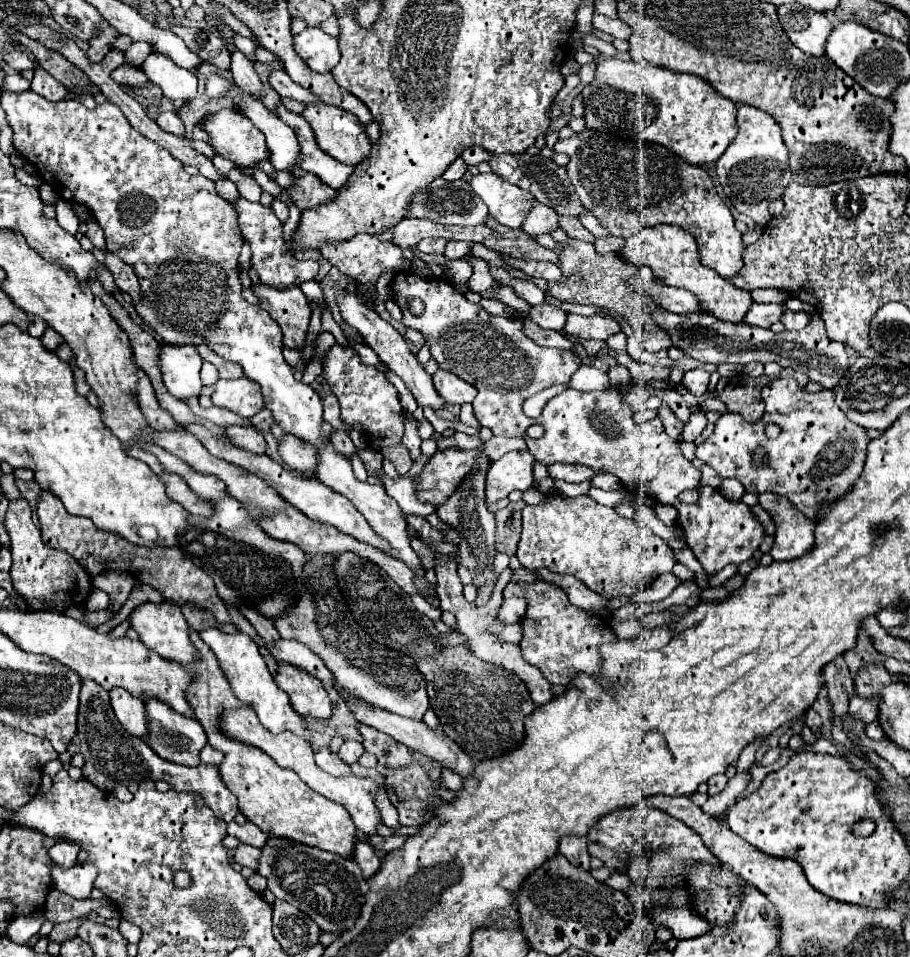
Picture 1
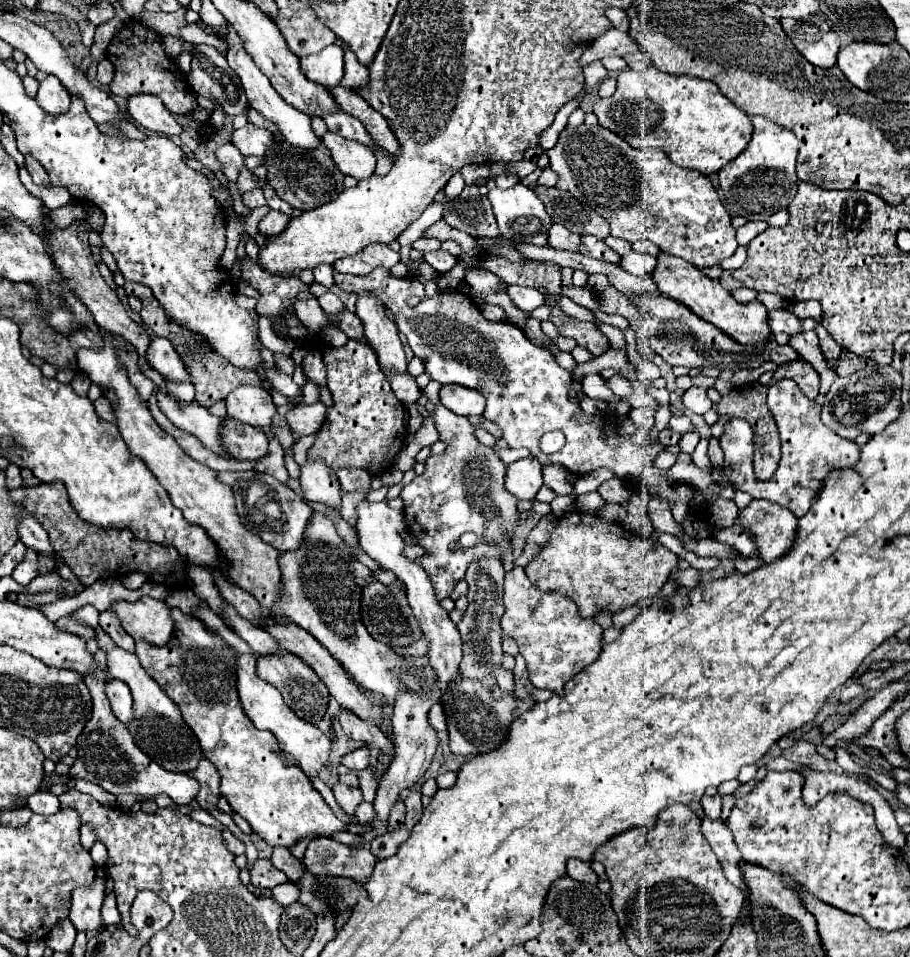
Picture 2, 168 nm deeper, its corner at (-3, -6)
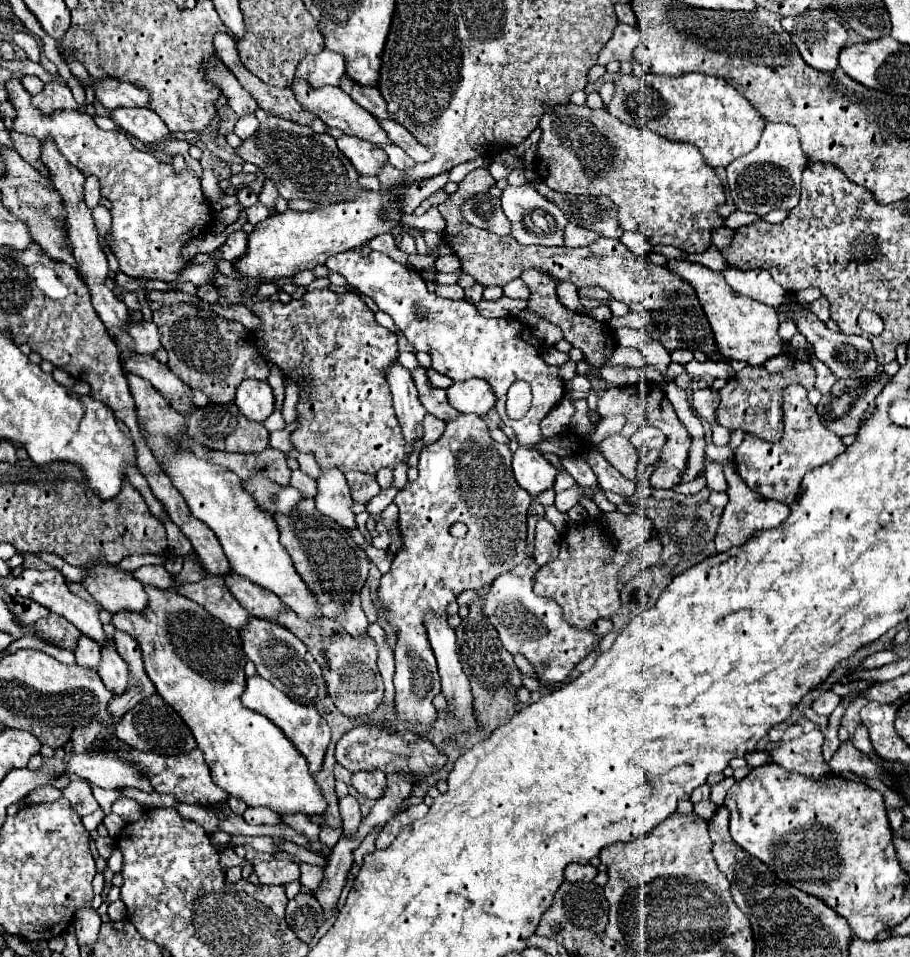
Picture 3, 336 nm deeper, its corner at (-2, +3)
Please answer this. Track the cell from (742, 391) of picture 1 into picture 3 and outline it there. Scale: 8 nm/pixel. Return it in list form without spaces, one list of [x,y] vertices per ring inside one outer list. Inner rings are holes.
[[[792,359],[792,367],[784,373],[769,373],[764,367],[748,365],[718,391],[720,404],[716,409],[716,421],[724,427],[742,429],[768,443],[776,443],[782,437],[782,389],[792,383],[802,383],[806,389],[814,389],[814,367],[810,363],[800,363],[800,359]]]

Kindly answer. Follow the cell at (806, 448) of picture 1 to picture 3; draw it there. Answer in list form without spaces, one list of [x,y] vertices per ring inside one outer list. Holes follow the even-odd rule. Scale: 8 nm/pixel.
[[[790,385],[784,389],[784,435],[778,443],[766,443],[762,439],[756,439],[754,435],[744,435],[744,441],[740,443],[738,451],[734,453],[734,467],[744,479],[744,483],[764,495],[766,499],[774,499],[778,503],[792,505],[798,497],[802,477],[832,461],[836,455],[840,455],[846,445],[842,443],[842,437],[826,429],[814,409],[808,401],[808,391],[800,385]]]

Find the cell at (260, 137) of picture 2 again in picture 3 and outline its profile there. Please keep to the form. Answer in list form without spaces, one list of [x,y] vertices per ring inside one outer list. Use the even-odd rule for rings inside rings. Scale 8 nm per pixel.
[[[246,115],[246,117],[240,117],[236,121],[236,127],[234,127],[234,133],[240,137],[240,139],[248,139],[250,135],[254,135],[258,131],[258,119],[254,115]]]

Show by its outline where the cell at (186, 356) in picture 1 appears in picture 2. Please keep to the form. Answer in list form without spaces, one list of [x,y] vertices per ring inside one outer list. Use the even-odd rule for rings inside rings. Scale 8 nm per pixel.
[[[155,336],[147,348],[145,358],[149,360],[149,366],[153,370],[159,370],[169,380],[179,380],[179,382],[191,382],[189,370],[185,364],[181,364],[181,358],[177,356],[175,348],[169,344],[169,340]]]

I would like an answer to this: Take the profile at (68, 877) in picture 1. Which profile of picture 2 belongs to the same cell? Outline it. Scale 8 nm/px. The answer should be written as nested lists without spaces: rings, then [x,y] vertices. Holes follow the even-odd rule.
[[[95,878],[93,888],[77,888],[71,900],[69,920],[79,932],[99,930],[103,926],[101,920],[101,904],[105,898],[105,882],[103,878]]]

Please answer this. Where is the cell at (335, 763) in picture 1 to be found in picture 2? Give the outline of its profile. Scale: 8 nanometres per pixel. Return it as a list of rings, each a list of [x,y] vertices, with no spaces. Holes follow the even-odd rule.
[[[341,782],[333,788],[333,794],[335,794],[335,798],[337,798],[337,804],[339,804],[345,812],[349,812],[349,816],[353,816],[355,810],[357,810],[357,806],[363,802],[359,788],[347,788],[347,786],[343,786]]]

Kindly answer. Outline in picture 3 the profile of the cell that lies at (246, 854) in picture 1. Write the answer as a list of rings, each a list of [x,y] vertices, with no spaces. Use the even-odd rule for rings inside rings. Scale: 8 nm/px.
[[[288,859],[260,861],[254,865],[254,873],[258,875],[260,883],[266,883],[266,885],[286,885],[288,881],[294,881],[300,877],[298,863],[288,861]]]

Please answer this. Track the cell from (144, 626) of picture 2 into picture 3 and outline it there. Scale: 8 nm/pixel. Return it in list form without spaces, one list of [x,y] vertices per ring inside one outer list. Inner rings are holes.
[[[98,563],[90,569],[90,575],[84,579],[84,587],[96,603],[110,613],[142,613],[148,607],[144,585],[130,573],[124,573],[108,563]]]

